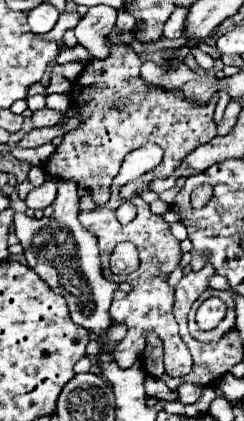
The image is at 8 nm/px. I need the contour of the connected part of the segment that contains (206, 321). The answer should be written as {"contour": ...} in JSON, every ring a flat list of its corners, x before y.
{"contour":[[207,299,197,309,197,323,201,329,215,327,225,317,225,303,221,299]]}

